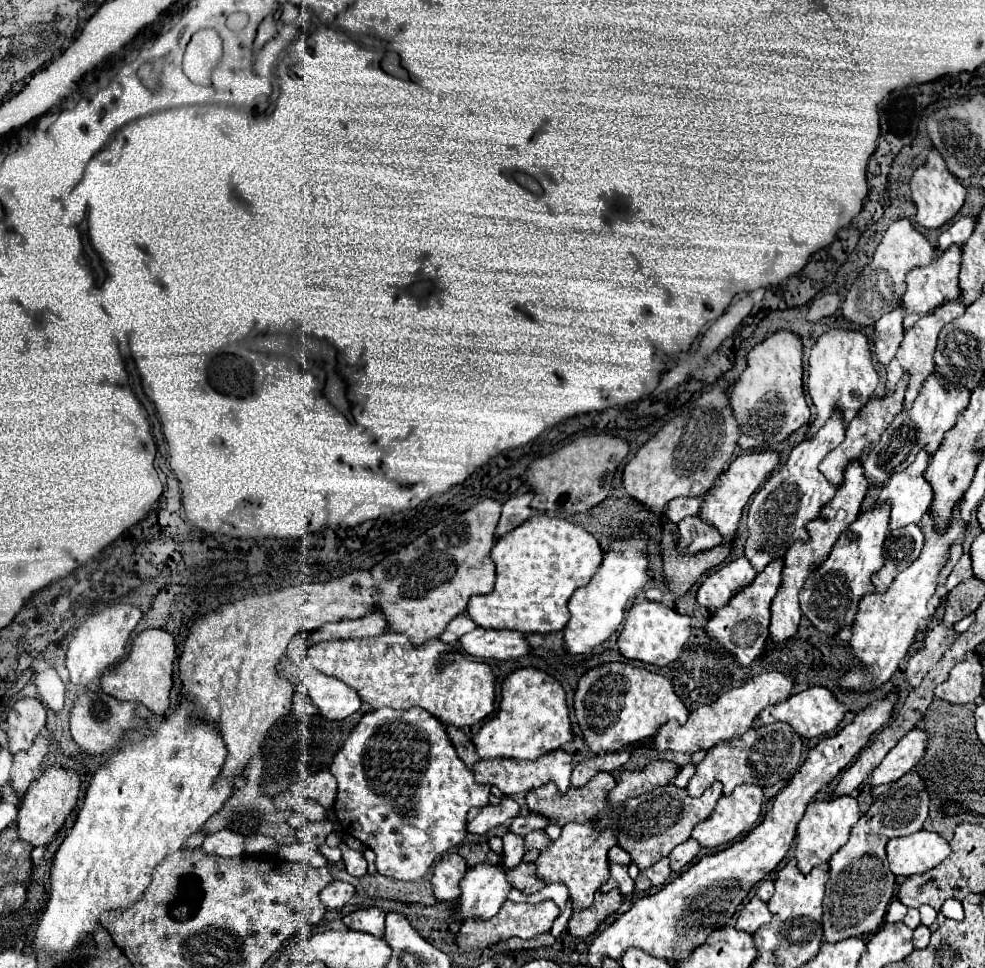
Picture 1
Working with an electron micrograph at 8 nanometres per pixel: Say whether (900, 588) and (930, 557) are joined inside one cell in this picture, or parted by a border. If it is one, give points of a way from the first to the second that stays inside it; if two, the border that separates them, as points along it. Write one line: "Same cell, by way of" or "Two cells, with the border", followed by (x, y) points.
Same cell, by way of (907, 581)

